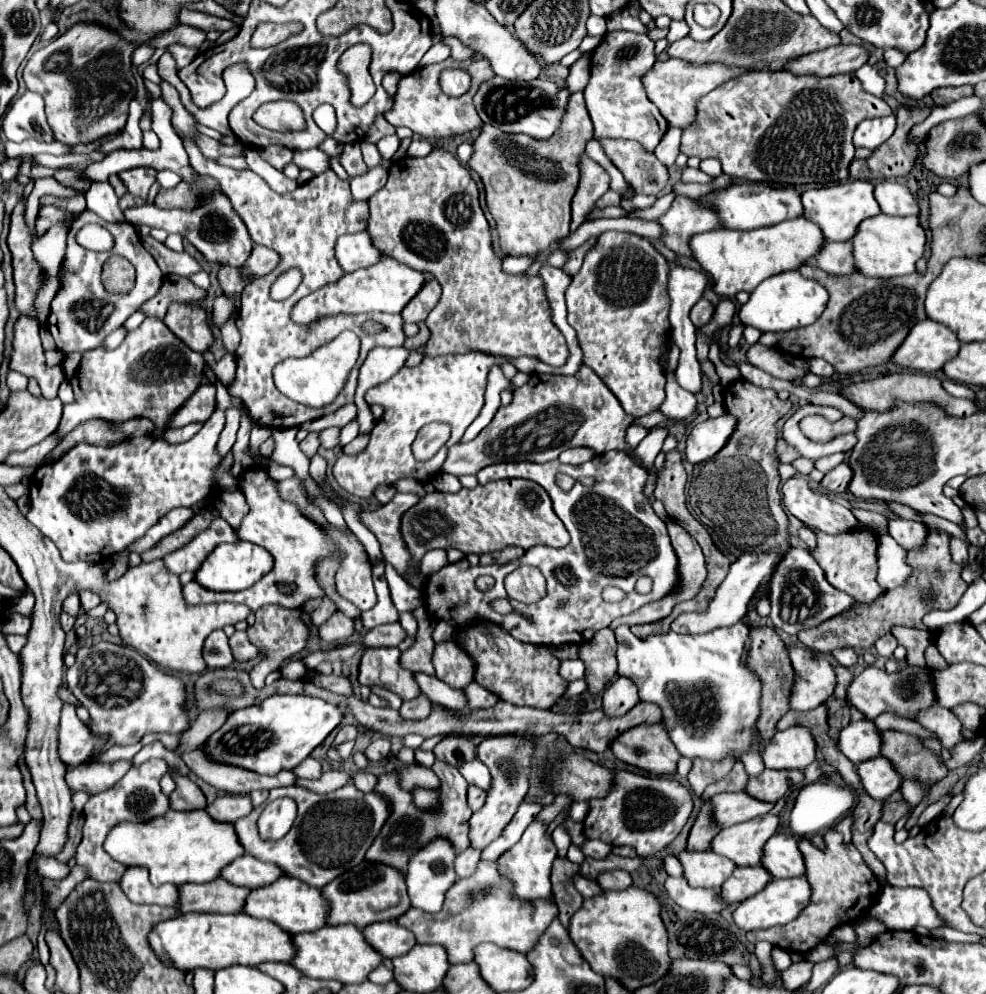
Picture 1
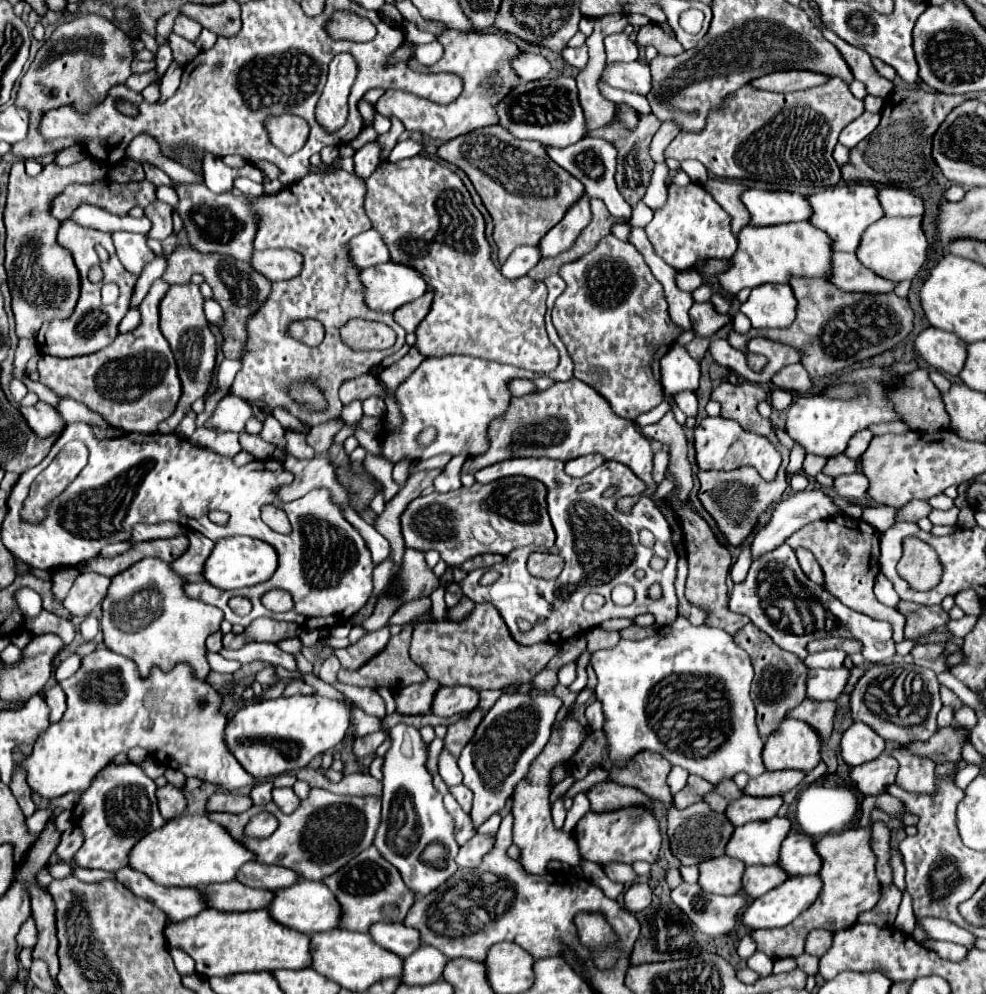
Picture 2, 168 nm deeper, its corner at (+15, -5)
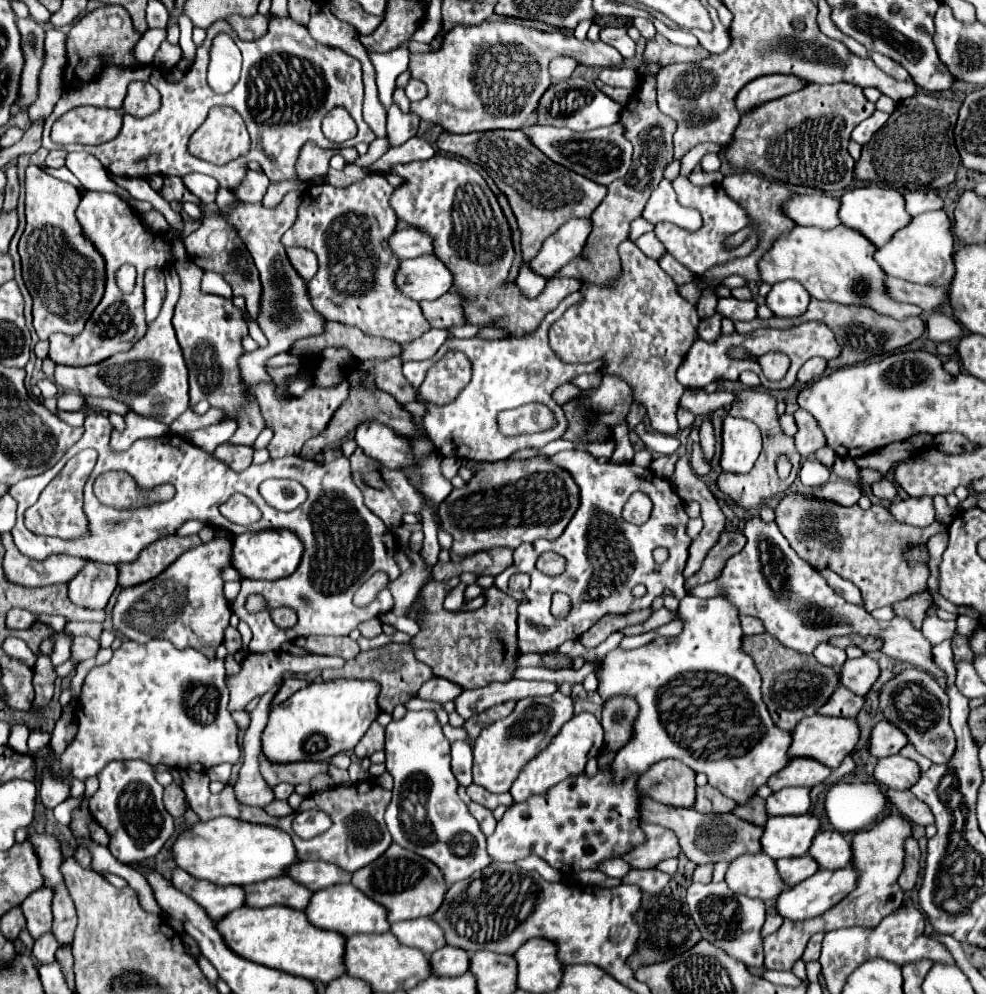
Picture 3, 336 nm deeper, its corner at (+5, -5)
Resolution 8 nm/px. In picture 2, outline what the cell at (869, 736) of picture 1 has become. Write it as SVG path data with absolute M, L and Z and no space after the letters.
M855 721L841 739L841 757L849 765L861 765L877 759L885 751L887 743L869 725Z

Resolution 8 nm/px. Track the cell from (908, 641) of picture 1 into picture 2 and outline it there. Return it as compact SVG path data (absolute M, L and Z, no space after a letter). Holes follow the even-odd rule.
M835 515L825 521L805 525L801 531L793 533L787 539L787 543L793 549L797 549L797 547L809 549L823 569L825 589L831 595L835 595L841 603L845 603L847 607L851 607L859 613L865 613L873 619L889 621L893 628L893 639L895 639L895 643L899 643L903 639L905 617L897 609L881 605L873 593L873 585L879 575L879 539L881 539L881 533L877 533L877 529L871 527L869 523L865 523L863 519ZM847 521L851 521L851 525Z

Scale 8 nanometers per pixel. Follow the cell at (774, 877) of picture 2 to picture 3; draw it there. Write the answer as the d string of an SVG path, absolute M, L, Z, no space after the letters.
M809 855L795 857L795 859L779 859L777 861L777 871L779 871L779 875L781 875L781 879L783 879L783 883L787 887L795 887L797 883L811 877L817 869L819 869L817 863Z

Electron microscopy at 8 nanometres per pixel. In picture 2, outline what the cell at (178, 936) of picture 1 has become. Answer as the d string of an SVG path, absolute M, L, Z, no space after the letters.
M207 909L201 915L165 927L165 939L169 947L179 947L189 953L197 963L197 973L203 977L225 977L243 971L299 971L311 967L311 935L283 927L269 915L267 909L245 913Z

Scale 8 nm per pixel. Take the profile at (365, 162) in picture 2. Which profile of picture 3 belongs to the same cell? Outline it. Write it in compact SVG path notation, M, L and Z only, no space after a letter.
M393 105L387 113L387 141L389 147L399 147L411 137L417 135L419 117L413 113L401 113L397 105Z

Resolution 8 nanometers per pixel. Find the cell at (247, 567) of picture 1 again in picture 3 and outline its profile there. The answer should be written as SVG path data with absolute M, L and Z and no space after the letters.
M259 531L259 533L243 533L233 539L231 563L235 571L239 571L241 579L265 579L275 581L291 575L301 559L303 545L291 531Z

